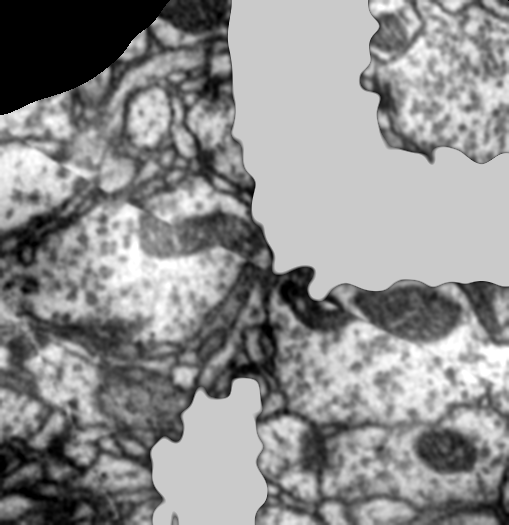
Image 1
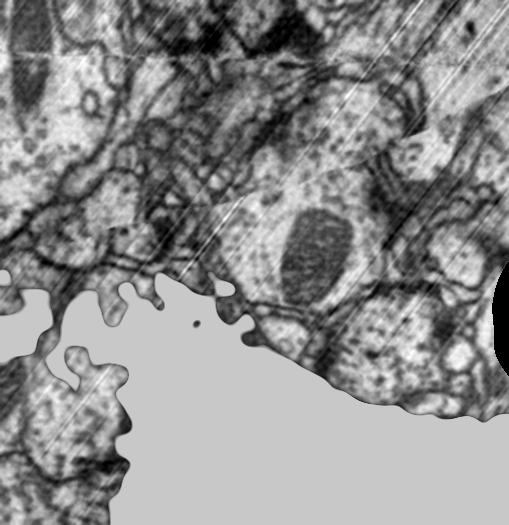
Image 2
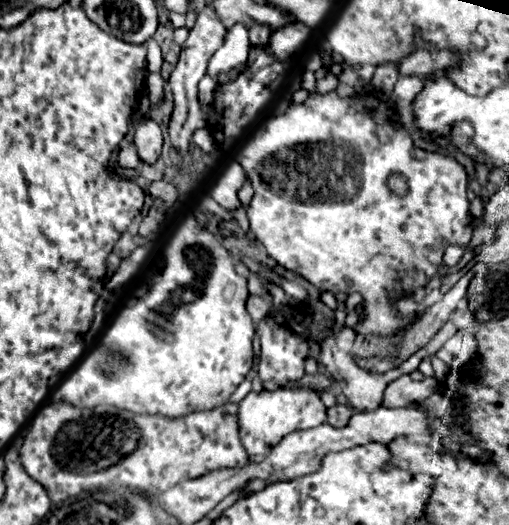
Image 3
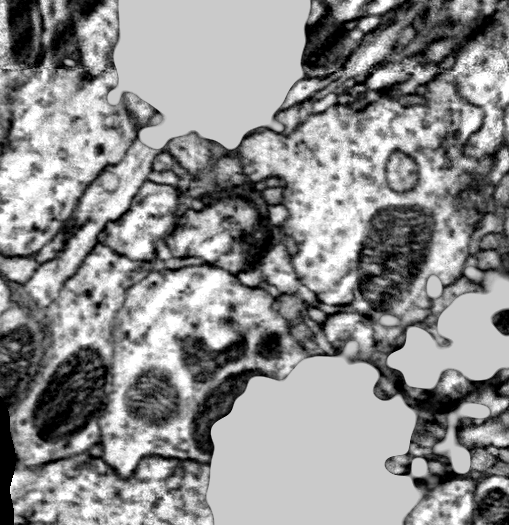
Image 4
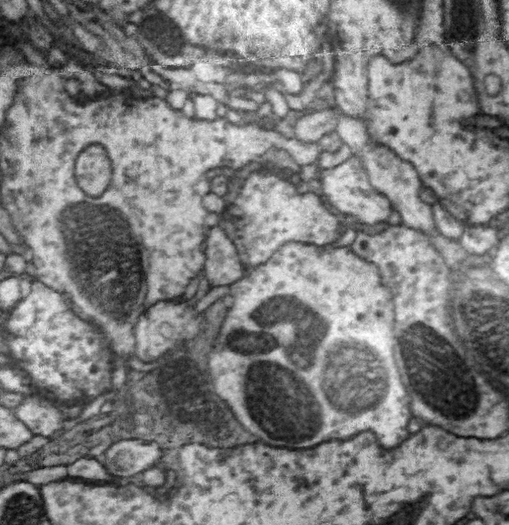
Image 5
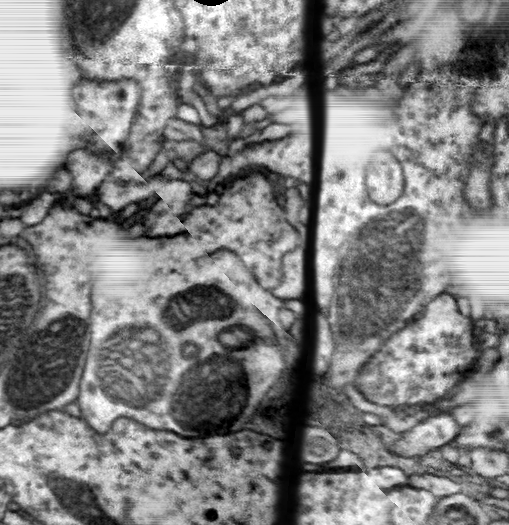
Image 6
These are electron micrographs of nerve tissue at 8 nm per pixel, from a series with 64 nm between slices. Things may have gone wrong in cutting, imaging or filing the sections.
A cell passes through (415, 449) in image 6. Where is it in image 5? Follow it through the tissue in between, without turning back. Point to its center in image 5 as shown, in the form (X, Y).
(42, 415)

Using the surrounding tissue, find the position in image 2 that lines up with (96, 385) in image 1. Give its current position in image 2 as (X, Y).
(246, 97)

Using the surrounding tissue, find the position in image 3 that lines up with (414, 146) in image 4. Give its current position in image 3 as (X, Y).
(425, 177)

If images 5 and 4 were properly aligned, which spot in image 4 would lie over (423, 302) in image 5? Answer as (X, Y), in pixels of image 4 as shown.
(81, 325)

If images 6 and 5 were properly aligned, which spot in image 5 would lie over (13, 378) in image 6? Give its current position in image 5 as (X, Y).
(470, 387)

